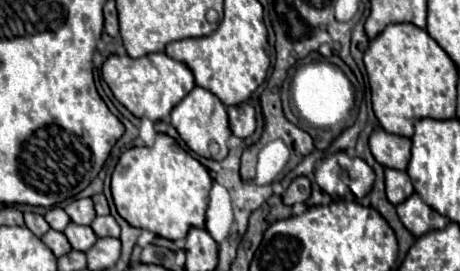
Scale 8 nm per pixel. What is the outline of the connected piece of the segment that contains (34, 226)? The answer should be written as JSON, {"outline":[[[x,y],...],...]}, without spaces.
{"outline":[[[26,212],[26,214],[24,214],[24,220],[26,220],[26,226],[28,226],[36,236],[42,236],[42,234],[46,234],[46,232],[50,230],[50,226],[48,226],[48,222],[44,220],[42,214]]]}

